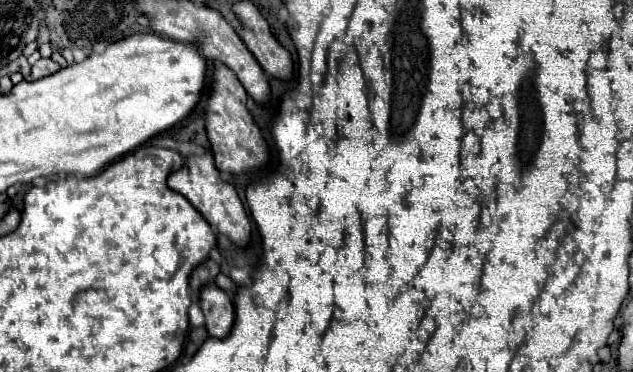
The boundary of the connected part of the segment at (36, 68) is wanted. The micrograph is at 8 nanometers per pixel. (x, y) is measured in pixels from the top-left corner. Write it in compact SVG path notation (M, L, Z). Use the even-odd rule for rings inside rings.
M40 59L38 63L32 65L32 79L42 79L42 77L48 77L56 71L60 71L62 67L58 63L54 63L52 59Z

